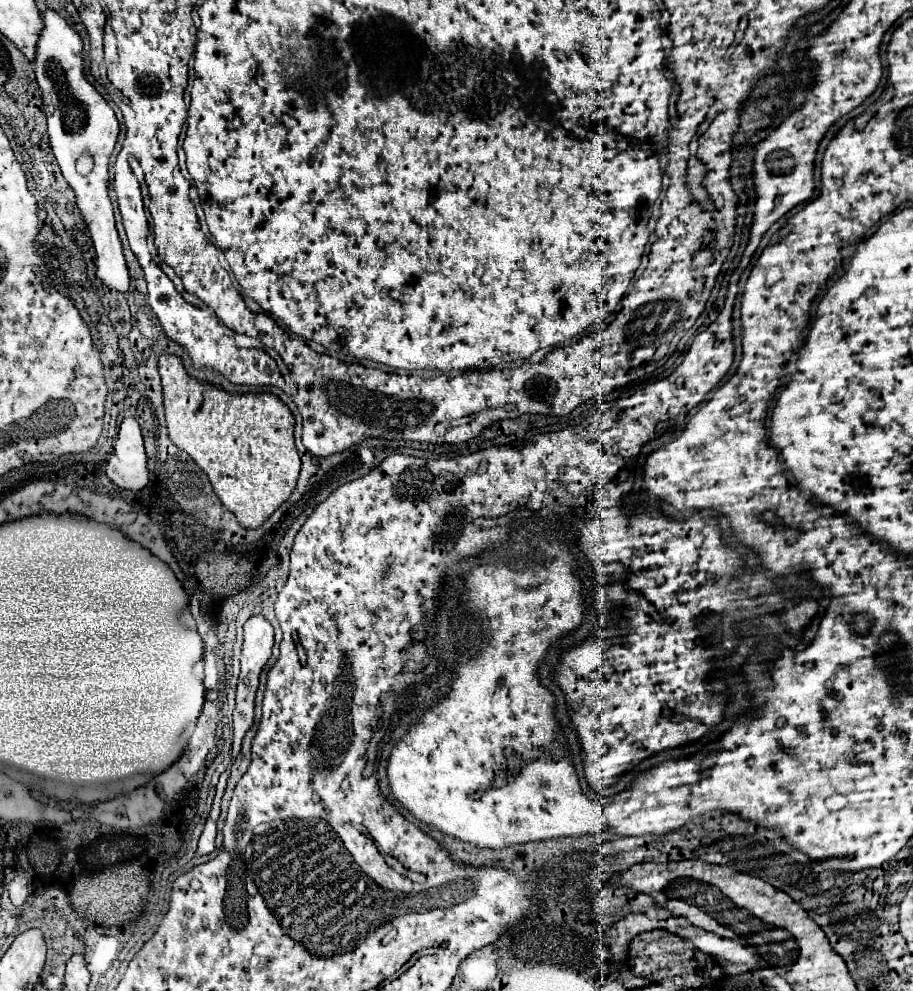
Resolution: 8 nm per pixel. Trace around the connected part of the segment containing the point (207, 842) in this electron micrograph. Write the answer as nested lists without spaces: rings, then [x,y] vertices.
[[[212,811],[208,821],[206,821],[206,827],[200,835],[200,841],[198,841],[198,853],[200,855],[208,855],[214,851],[214,839],[216,839],[216,821],[218,821],[218,813]]]

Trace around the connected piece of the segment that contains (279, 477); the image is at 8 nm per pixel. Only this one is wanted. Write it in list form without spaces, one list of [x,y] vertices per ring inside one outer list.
[[[160,355],[158,371],[164,387],[164,413],[170,441],[186,451],[208,475],[222,505],[236,515],[244,529],[260,527],[296,489],[300,455],[294,447],[294,417],[290,409],[272,393],[226,393],[214,385],[192,379],[182,361],[174,355]]]

